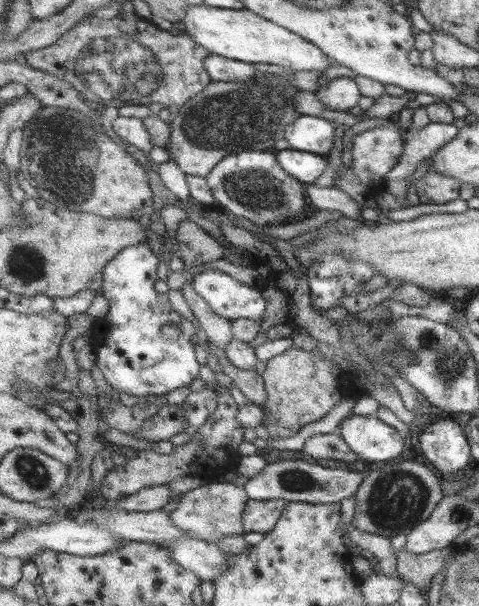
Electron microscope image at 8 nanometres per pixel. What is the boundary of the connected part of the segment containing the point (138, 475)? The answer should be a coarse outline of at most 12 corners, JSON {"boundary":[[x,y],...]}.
{"boundary":[[231,389],[192,442],[170,454],[119,447],[105,500],[184,476],[217,481],[240,466],[247,428]]}

